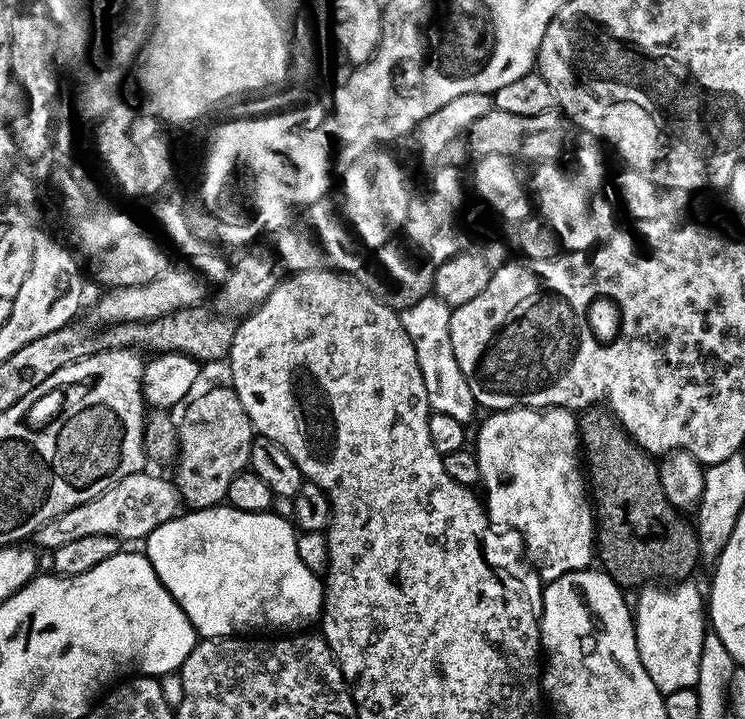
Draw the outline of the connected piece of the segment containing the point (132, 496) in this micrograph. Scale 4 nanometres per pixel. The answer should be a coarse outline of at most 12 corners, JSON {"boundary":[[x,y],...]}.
{"boundary":[[135,472],[34,534],[78,538],[143,541],[181,511],[171,479]]}

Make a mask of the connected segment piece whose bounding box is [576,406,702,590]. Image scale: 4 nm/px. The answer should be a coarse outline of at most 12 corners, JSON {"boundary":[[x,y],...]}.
{"boundary":[[600,406],[576,416],[599,567],[679,582],[700,537],[657,461]]}

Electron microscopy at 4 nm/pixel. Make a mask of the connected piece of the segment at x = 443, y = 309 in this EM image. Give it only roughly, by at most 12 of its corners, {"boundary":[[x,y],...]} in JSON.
{"boundary":[[448,305],[403,309],[429,409],[467,425],[478,405],[448,346]]}

